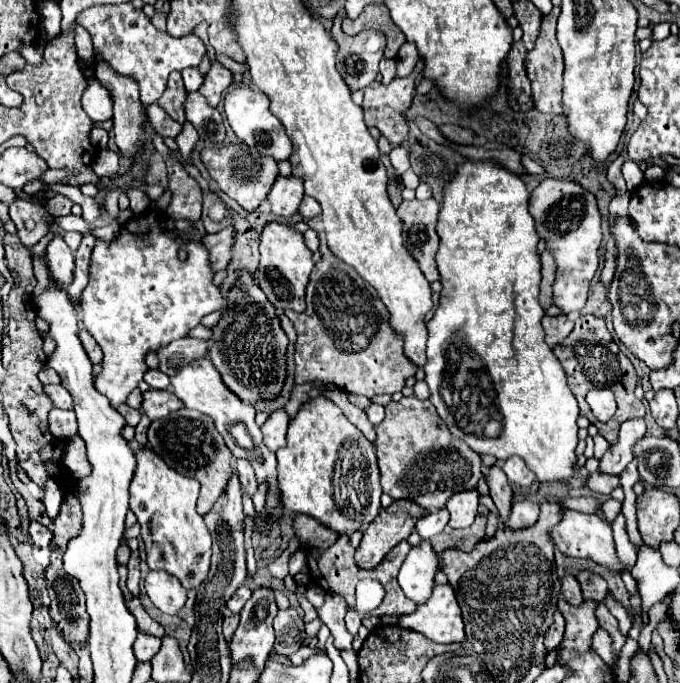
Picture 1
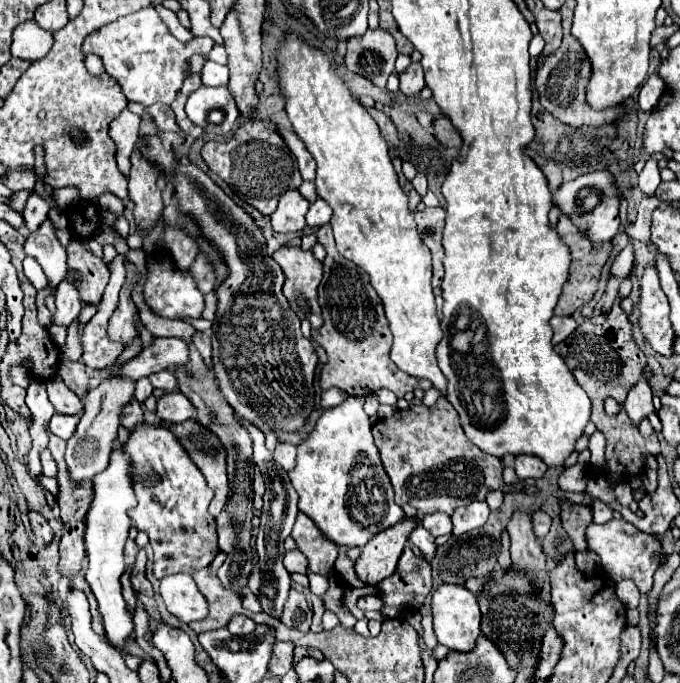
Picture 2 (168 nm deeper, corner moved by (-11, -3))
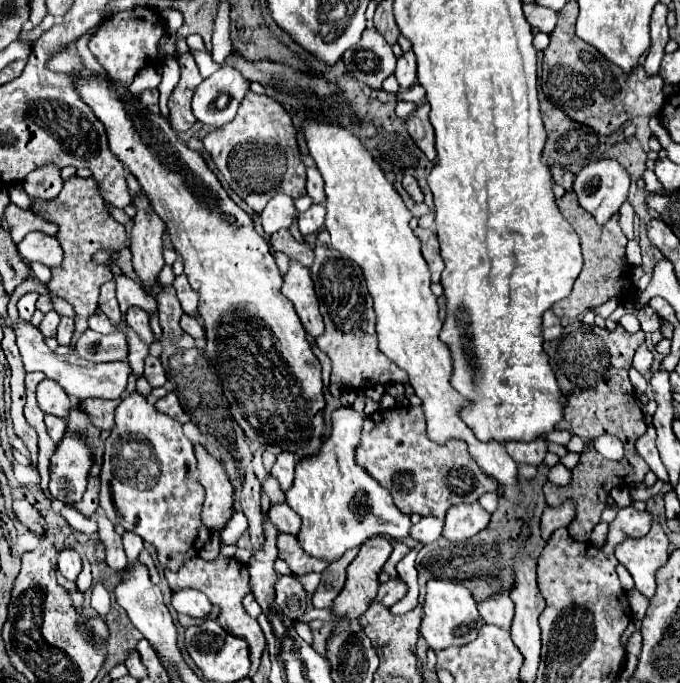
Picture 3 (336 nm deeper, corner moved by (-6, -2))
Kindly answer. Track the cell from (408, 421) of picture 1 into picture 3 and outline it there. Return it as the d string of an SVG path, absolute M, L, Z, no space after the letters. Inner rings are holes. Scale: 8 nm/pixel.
M393 407L393 409L379 409L373 415L365 419L363 431L361 431L361 443L355 449L355 461L387 491L391 493L395 505L399 511L405 515L419 513L421 517L433 515L437 519L445 519L445 513L449 507L459 505L459 503L475 503L483 493L497 491L495 479L487 479L479 465L471 463L471 457L467 455L467 449L463 443L447 443L445 447L437 447L431 443L425 435L425 419L423 419L423 409L421 407ZM401 473L401 481L399 481ZM405 473L411 473L407 479Z

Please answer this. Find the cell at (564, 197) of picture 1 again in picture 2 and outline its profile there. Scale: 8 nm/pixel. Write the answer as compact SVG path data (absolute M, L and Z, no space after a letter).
M590 172L582 174L572 182L560 184L560 188L552 194L552 204L558 206L562 214L566 214L572 224L592 240L592 248L602 248L604 242L610 242L620 232L620 218L618 218L618 188L614 186L612 174L602 172Z

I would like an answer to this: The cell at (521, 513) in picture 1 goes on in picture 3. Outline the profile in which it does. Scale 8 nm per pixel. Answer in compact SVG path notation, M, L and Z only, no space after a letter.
M567 499L567 505L547 507L541 515L541 537L549 539L555 529L567 527L575 517L575 507L577 507L577 503L573 499Z

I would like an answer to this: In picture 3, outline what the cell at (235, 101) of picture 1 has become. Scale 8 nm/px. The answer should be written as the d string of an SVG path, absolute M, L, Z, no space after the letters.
M315 167L307 169L307 195L313 199L313 203L323 203L325 201L323 177Z

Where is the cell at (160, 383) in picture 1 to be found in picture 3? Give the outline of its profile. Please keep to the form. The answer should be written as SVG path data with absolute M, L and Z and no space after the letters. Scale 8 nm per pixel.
M147 355L145 357L145 379L149 381L151 387L163 387L167 377L165 377L165 369L159 361L159 357L155 355Z

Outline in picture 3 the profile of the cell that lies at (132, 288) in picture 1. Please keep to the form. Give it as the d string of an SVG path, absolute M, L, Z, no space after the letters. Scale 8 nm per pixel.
M67 435L51 457L51 495L65 505L81 501L87 487L87 473L91 469L91 463L91 447L87 447L81 437Z

